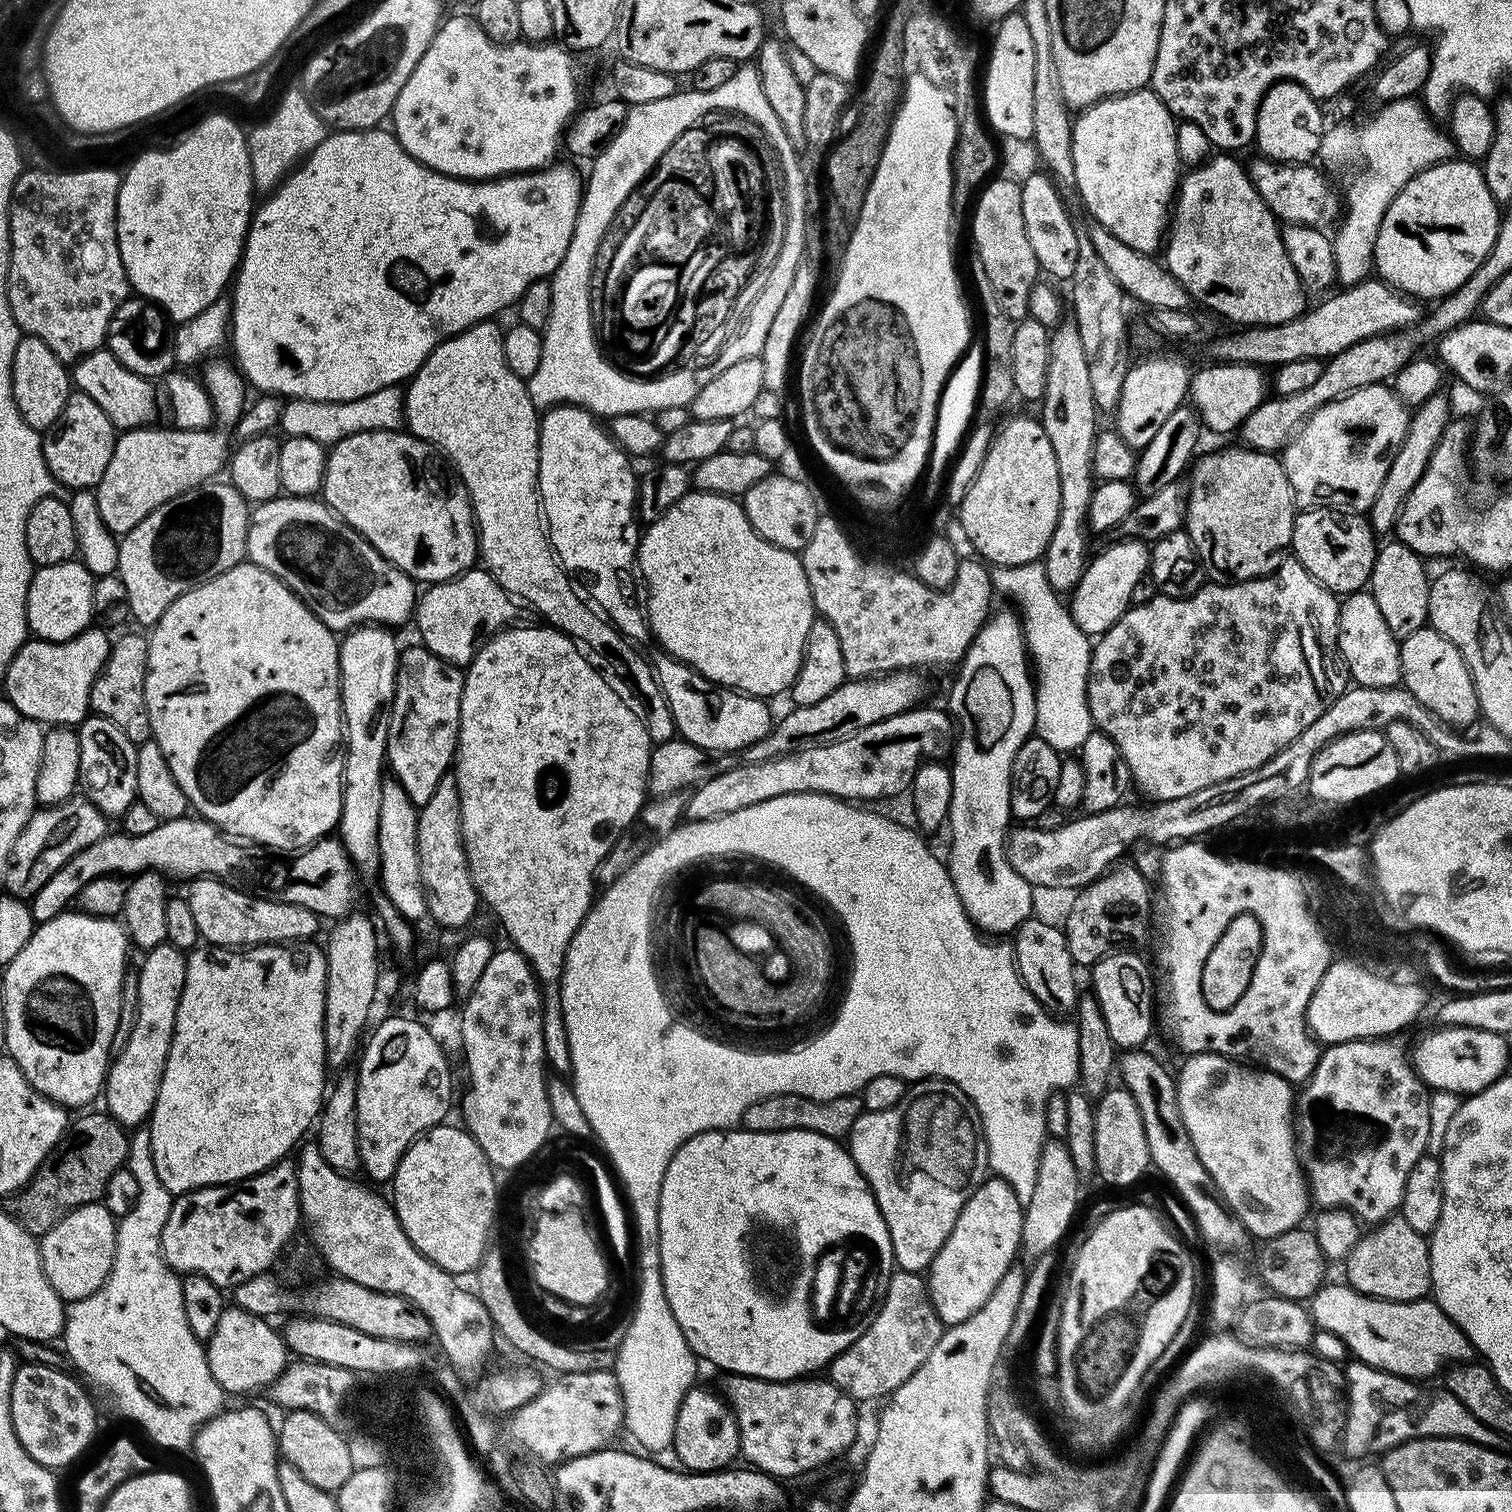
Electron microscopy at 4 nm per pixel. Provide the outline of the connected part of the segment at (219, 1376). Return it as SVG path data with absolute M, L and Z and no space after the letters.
M235 1306L225 1307L218 1319L217 1328L206 1341L210 1374L214 1374L214 1382L218 1382L225 1394L232 1395L233 1392L236 1396L244 1396L259 1388L267 1389L288 1367L288 1345L283 1335L277 1329L275 1332L268 1323L265 1317L252 1316Z

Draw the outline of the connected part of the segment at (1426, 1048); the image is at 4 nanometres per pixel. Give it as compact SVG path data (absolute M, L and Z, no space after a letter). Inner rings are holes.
M1440 1026L1437 1029L1437 1032L1422 1037L1417 1042L1416 1049L1411 1049L1410 1052L1416 1073L1429 1089L1455 1094L1475 1094L1490 1087L1495 1080L1505 1075L1508 1044L1501 1033L1447 1026Z

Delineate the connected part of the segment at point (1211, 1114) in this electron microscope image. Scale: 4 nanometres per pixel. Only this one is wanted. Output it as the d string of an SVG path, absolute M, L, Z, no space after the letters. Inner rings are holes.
M1198 1052L1187 1057L1188 1061L1185 1062L1184 1065L1180 1068L1180 1076L1179 1074L1175 1077L1176 1083L1176 1100L1177 1100L1177 1109L1180 1111L1181 1121L1184 1124L1186 1130L1189 1132L1189 1136L1192 1139L1194 1150L1196 1151L1196 1155L1202 1162L1202 1166L1205 1167L1205 1170L1209 1172L1210 1178L1213 1180L1215 1184L1215 1191L1217 1193L1221 1192L1223 1203L1227 1205L1229 1209L1234 1213L1235 1219L1239 1220L1244 1227L1247 1229L1249 1233L1254 1237L1262 1236L1261 1238L1271 1238L1278 1235L1281 1235L1284 1232L1288 1232L1292 1229L1295 1229L1300 1219L1303 1218L1304 1215L1308 1212L1308 1204L1310 1205L1310 1193L1308 1190L1308 1181L1305 1177L1304 1170L1300 1166L1300 1158L1296 1150L1296 1141L1294 1139L1294 1088L1293 1085L1289 1084L1287 1080L1283 1080L1281 1076L1278 1074L1274 1074L1273 1072L1269 1072L1259 1066L1249 1066L1247 1063L1241 1062L1239 1059L1230 1057L1230 1056L1219 1056L1216 1052Z

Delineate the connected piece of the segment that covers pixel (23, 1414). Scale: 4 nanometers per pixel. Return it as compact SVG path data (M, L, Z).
M21 1363L14 1376L14 1390L10 1390L10 1418L14 1422L14 1434L18 1434L18 1442L22 1442L22 1450L26 1450L34 1462L53 1470L79 1461L92 1433L93 1417L98 1412L88 1397L89 1389L75 1375L67 1376L64 1371L63 1367Z

